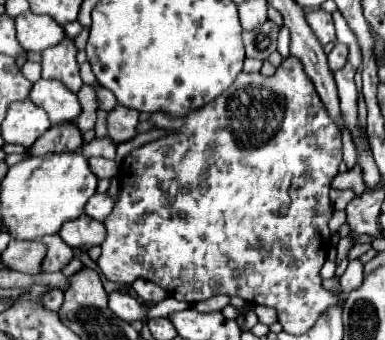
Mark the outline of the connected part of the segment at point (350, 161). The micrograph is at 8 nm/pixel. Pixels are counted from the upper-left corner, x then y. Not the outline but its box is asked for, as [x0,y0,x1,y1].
[343,129,355,169]

